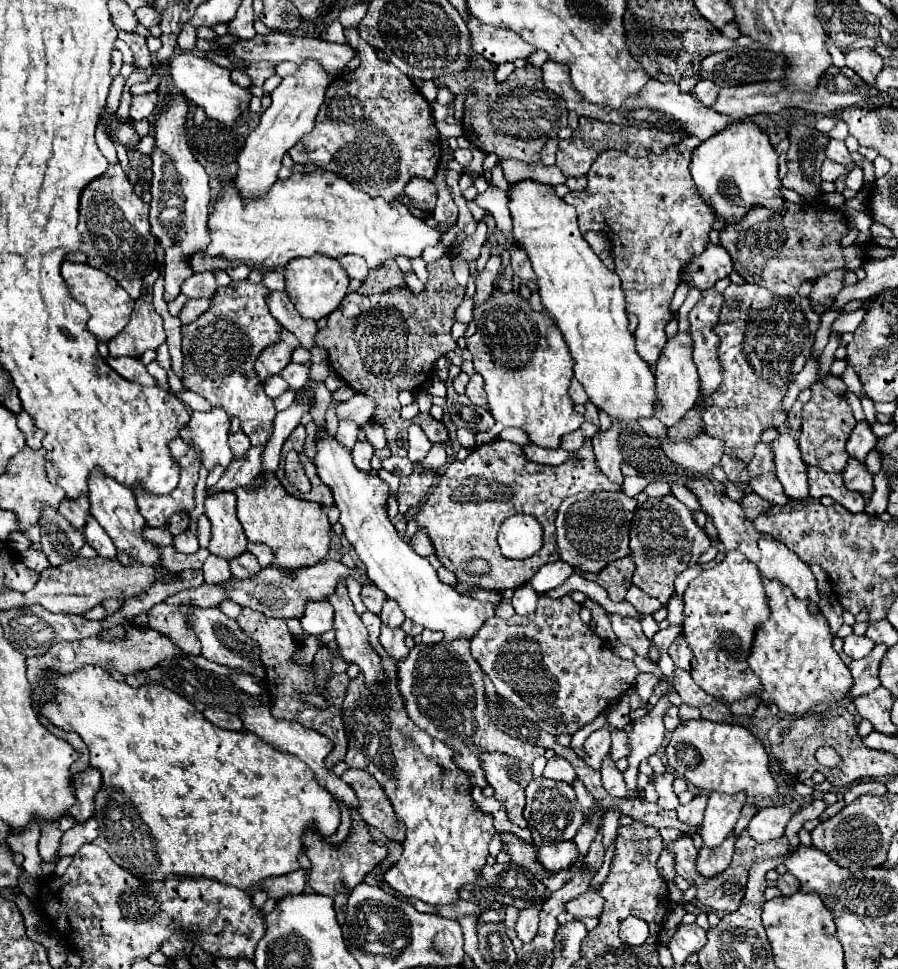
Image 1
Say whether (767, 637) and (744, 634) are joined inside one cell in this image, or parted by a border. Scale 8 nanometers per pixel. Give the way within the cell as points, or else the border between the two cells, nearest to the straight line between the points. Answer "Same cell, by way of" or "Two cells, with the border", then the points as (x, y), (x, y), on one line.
Two cells, with the border (768, 598), (771, 616), (767, 622), (764, 622), (758, 628), (754, 638), (753, 650), (748, 658), (748, 664), (752, 672), (758, 676)

